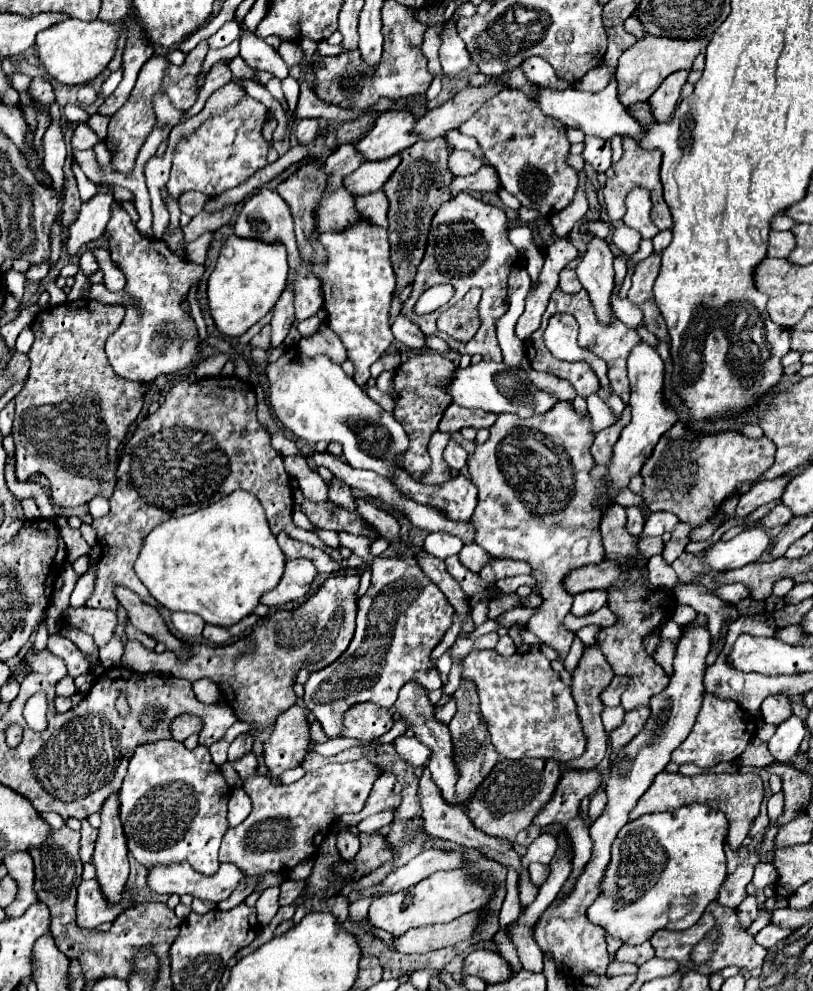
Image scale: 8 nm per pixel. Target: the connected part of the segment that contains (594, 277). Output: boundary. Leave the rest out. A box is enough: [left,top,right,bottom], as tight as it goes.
[576,238,614,324]

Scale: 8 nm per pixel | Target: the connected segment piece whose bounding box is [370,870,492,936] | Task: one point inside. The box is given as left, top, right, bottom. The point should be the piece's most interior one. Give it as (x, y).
(440, 898)

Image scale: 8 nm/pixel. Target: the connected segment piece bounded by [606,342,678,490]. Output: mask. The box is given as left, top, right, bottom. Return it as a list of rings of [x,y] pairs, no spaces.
[[[640,342],[632,350],[632,354],[628,358],[628,378],[630,378],[630,388],[632,388],[632,398],[630,398],[632,420],[630,420],[630,424],[624,426],[620,440],[614,446],[614,456],[608,466],[610,476],[606,478],[606,482],[610,480],[614,484],[614,488],[618,488],[618,490],[628,486],[630,478],[640,472],[642,464],[652,454],[654,444],[660,440],[660,436],[678,420],[676,410],[672,406],[668,406],[664,400],[664,362],[658,356],[658,352],[654,348],[650,348],[646,342]]]

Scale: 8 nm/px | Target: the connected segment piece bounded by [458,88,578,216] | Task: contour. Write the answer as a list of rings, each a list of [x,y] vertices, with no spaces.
[[[504,88],[492,100],[484,102],[480,110],[458,128],[464,136],[474,136],[486,154],[490,166],[496,168],[502,186],[514,194],[522,206],[534,208],[544,216],[564,210],[576,192],[578,176],[566,158],[570,142],[560,120],[550,120],[524,96],[522,90]]]

